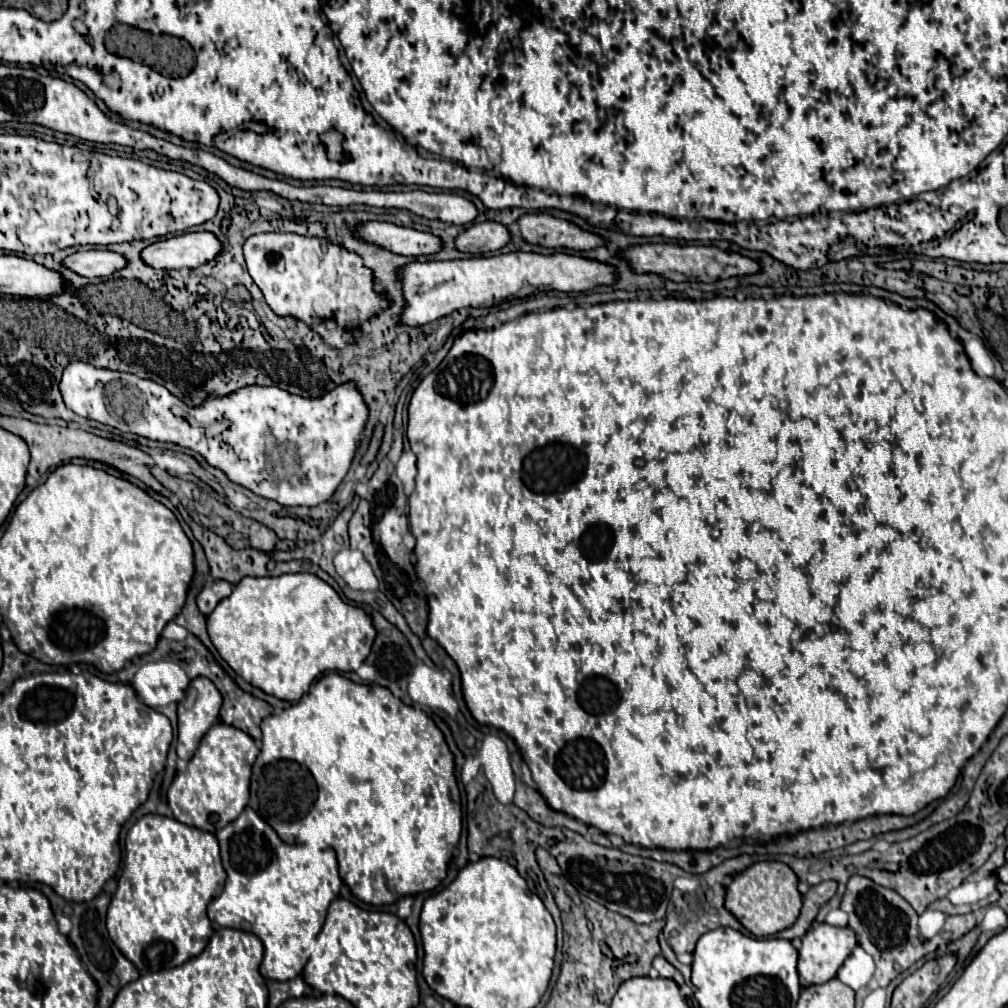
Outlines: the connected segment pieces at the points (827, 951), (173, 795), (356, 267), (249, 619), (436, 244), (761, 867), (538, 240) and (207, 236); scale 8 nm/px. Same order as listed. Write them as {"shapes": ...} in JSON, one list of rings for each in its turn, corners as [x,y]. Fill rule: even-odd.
{"shapes":[[[[812,924],[802,938],[798,958],[800,978],[806,984],[824,984],[832,980],[856,944],[858,942],[852,928]]],[[[214,724],[202,738],[200,748],[196,750],[194,758],[188,762],[186,770],[176,774],[170,790],[168,790],[168,804],[174,812],[174,818],[182,824],[218,832],[246,808],[248,804],[248,786],[252,764],[258,756],[258,748],[254,740],[230,724]]],[[[256,234],[244,244],[244,258],[248,272],[256,286],[262,290],[266,304],[276,312],[276,316],[294,318],[308,324],[330,348],[346,348],[356,340],[356,332],[362,330],[374,316],[390,308],[386,294],[374,292],[374,270],[364,264],[364,260],[340,244],[332,244],[326,238],[308,238],[300,234]]],[[[310,573],[283,574],[270,578],[246,576],[234,586],[232,594],[208,616],[208,634],[218,654],[248,684],[272,694],[280,700],[300,700],[316,678],[324,672],[358,670],[369,656],[376,638],[372,616],[362,608],[344,602],[338,592]]],[[[390,222],[360,224],[356,234],[402,256],[430,256],[442,250],[442,240],[438,236],[406,226],[396,226]]],[[[756,862],[736,874],[734,882],[726,888],[726,908],[758,938],[790,928],[796,916],[800,916],[800,904],[802,894],[798,892],[798,876],[782,862]]],[[[524,214],[518,220],[524,240],[530,244],[542,244],[548,248],[572,248],[592,250],[606,244],[606,238],[586,232],[568,220],[554,218],[550,214]]],[[[188,232],[156,242],[142,250],[142,260],[152,268],[198,268],[214,260],[224,244],[212,232]]]]}

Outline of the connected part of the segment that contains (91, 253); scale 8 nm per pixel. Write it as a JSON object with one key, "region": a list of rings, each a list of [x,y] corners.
{"region":[[[78,250],[70,254],[64,264],[72,268],[76,274],[94,278],[94,276],[110,276],[128,264],[124,254],[110,252],[110,250]]]}

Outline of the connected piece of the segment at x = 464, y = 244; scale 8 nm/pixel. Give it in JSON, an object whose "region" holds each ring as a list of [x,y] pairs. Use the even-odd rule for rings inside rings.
{"region":[[[480,222],[472,224],[464,234],[456,238],[456,246],[468,254],[490,254],[504,248],[510,242],[510,232],[500,222]]]}

